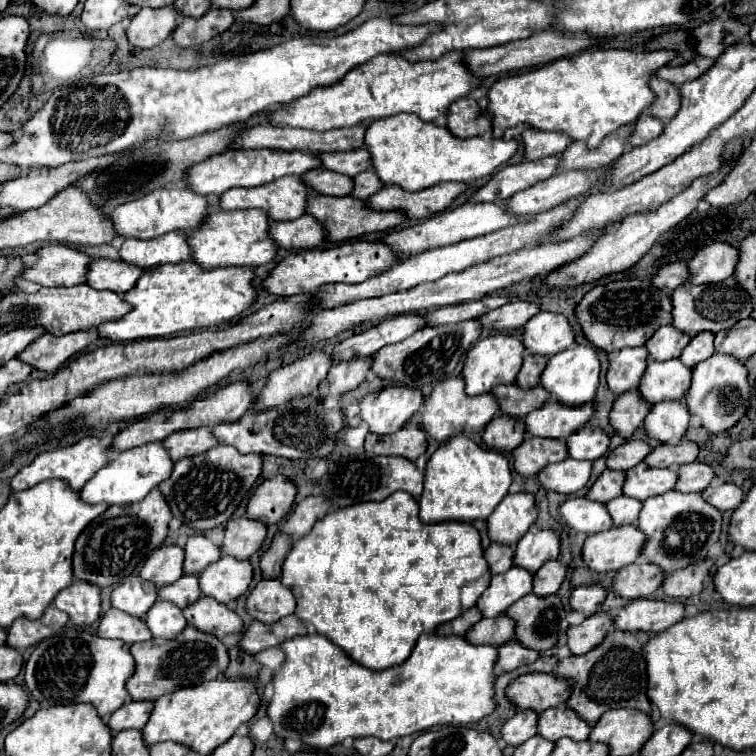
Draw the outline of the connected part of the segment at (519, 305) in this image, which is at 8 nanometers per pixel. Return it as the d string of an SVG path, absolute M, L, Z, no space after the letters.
M511 302L511 304L505 304L497 310L491 310L487 312L485 316L481 316L481 324L483 326L491 326L499 332L505 332L505 330L517 330L517 328L523 328L535 314L539 314L539 306L535 302Z

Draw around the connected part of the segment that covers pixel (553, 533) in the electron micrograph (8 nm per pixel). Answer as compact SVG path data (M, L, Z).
M529 530L515 548L515 566L537 572L547 560L557 560L561 534L557 530Z

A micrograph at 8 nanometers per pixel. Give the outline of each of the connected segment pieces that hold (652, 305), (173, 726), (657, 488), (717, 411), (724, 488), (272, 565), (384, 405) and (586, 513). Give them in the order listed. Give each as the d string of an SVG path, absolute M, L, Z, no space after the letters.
M615 280L585 294L577 308L577 322L599 350L611 354L625 346L643 346L659 326L673 322L671 310L671 296L653 288L651 280Z
M217 678L161 696L155 702L155 710L151 712L147 726L143 728L143 738L149 746L173 740L197 750L199 754L211 754L217 746L227 742L241 724L249 722L257 714L259 706L261 698L253 680Z
M641 462L627 470L623 494L637 500L647 500L651 496L673 490L675 484L677 484L675 468L651 468L645 462Z
M713 354L693 368L693 382L685 394L685 402L691 414L703 418L705 430L709 430L711 434L719 434L735 426L745 416L751 396L753 390L747 380L745 364L729 354Z
M725 482L719 486L709 486L703 492L703 498L719 510L735 510L743 502L743 490L731 482Z
M277 532L273 538L271 548L261 558L261 570L265 578L279 578L281 576L281 564L285 562L285 556L289 554L291 538L285 532Z
M387 386L361 400L359 416L375 434L393 434L421 408L423 394L413 388Z
M569 498L559 508L563 520L569 524L569 528L585 534L595 534L601 530L609 530L613 526L613 520L609 518L609 512L603 502L593 502L589 498Z

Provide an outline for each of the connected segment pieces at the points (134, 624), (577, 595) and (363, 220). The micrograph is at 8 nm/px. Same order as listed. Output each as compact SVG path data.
M109 608L101 622L99 622L99 632L97 636L101 638L119 638L125 644L135 644L135 642L145 642L153 638L149 634L147 624L141 618L129 616L127 612L119 612L117 608Z
M599 584L591 586L579 586L571 594L571 608L583 612L585 616L593 616L595 612L601 610L601 604L607 596L607 590Z
M313 194L313 196L309 196L307 214L317 218L325 226L325 230L327 230L325 240L329 244L361 238L363 234L389 232L389 230L397 228L403 222L403 214L401 212L375 212L375 210L369 210L363 200L357 200L357 198L351 198L351 196L331 198L331 196L323 196L323 194Z

